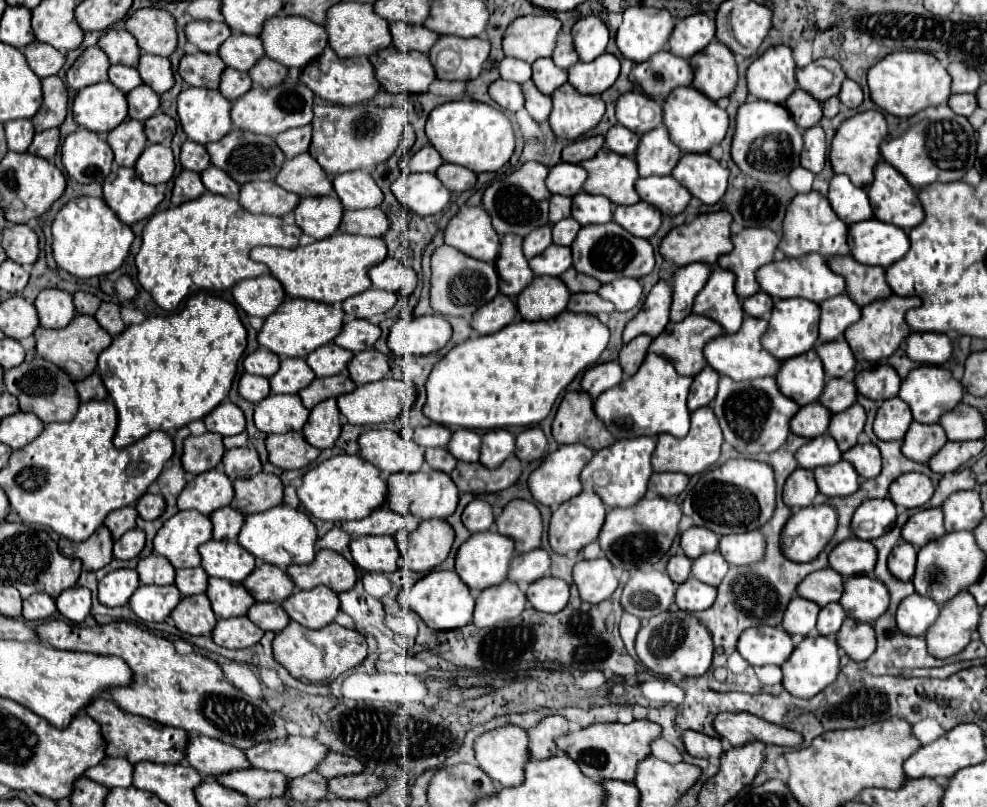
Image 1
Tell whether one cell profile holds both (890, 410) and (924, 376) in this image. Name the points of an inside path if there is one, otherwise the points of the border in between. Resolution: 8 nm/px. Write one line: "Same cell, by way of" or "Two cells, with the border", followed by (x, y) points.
Two cells, with the border (898, 397), (900, 397), (910, 407), (910, 410), (912, 411), (913, 421)

